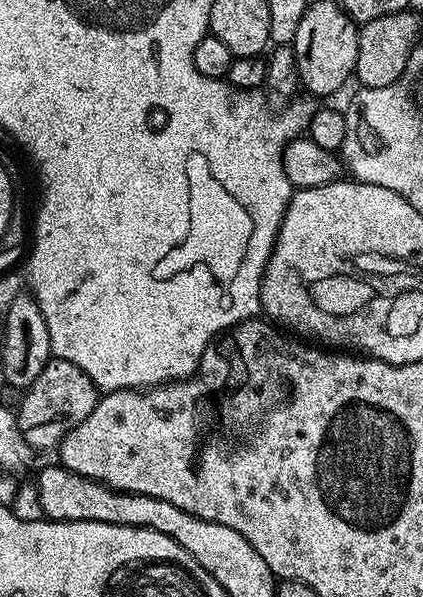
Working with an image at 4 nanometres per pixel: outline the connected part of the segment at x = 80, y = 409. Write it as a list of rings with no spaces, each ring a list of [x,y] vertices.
[[[52,358],[33,381],[33,385],[24,390],[23,399],[17,406],[19,428],[27,444],[36,452],[58,448],[59,442],[73,428],[81,425],[100,400],[97,387],[92,379],[84,374],[77,365],[64,359]]]

